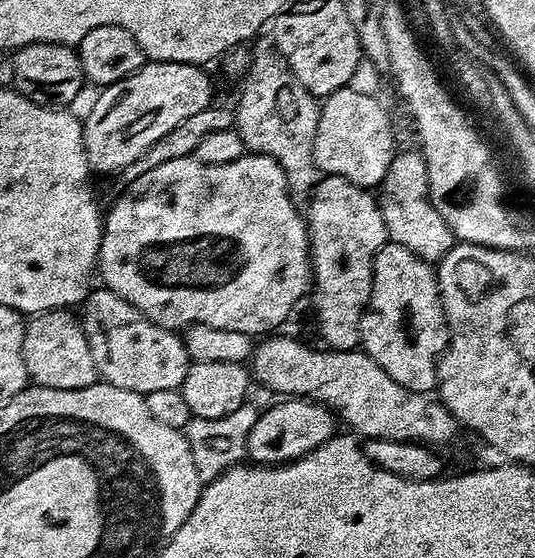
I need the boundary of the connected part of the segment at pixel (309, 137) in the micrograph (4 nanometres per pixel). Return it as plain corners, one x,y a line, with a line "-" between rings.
259,36
249,50
247,72
242,75
243,87
239,90
239,103
234,103
235,125
241,140
253,154
264,154
277,164
287,176
292,191
314,191
321,171
313,156
317,136
320,99
311,94
289,68
275,46
274,38

